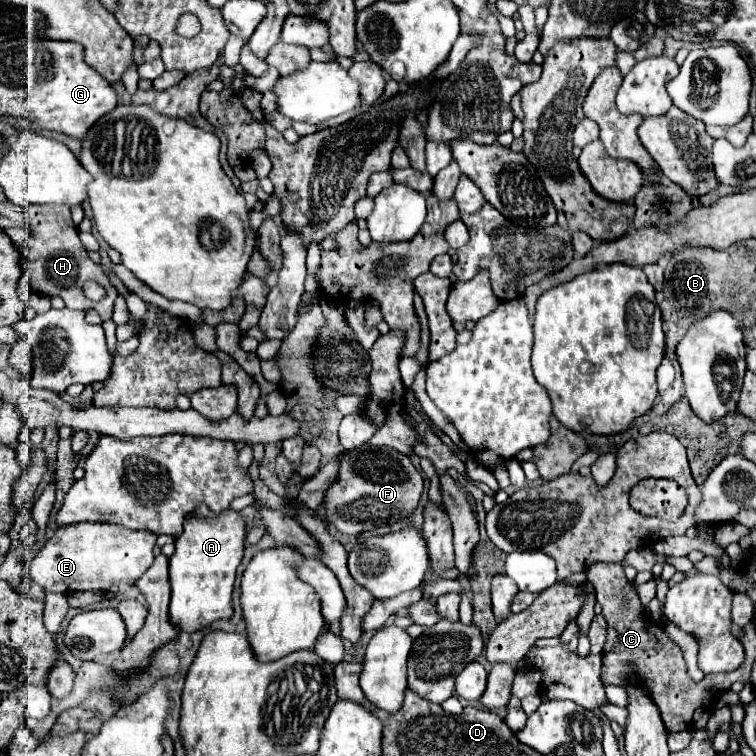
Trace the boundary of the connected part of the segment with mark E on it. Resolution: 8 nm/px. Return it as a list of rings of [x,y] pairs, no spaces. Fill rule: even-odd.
[[[72,523],[58,527],[56,533],[46,539],[44,547],[32,559],[32,579],[52,593],[74,593],[74,591],[104,591],[104,593],[126,593],[134,581],[154,561],[152,549],[156,545],[152,531],[132,531],[114,523]]]

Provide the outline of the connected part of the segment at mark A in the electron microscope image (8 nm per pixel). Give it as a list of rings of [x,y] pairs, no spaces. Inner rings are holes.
[[[200,507],[186,517],[184,533],[176,539],[176,551],[170,557],[170,623],[180,631],[200,631],[218,619],[232,617],[232,589],[236,569],[244,557],[246,527],[242,515],[226,509],[214,515],[210,509]]]

